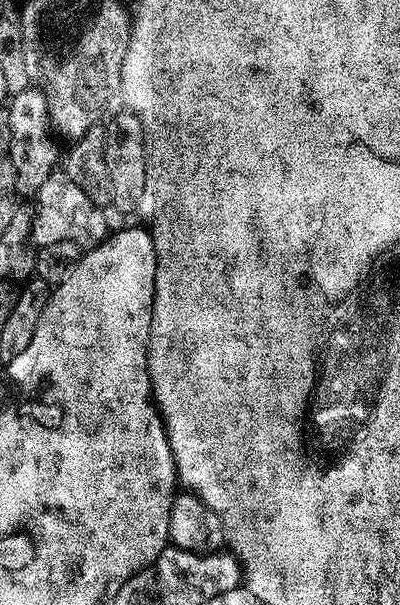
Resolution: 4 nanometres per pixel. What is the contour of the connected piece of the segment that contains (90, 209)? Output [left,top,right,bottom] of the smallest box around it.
[32,170,109,250]

